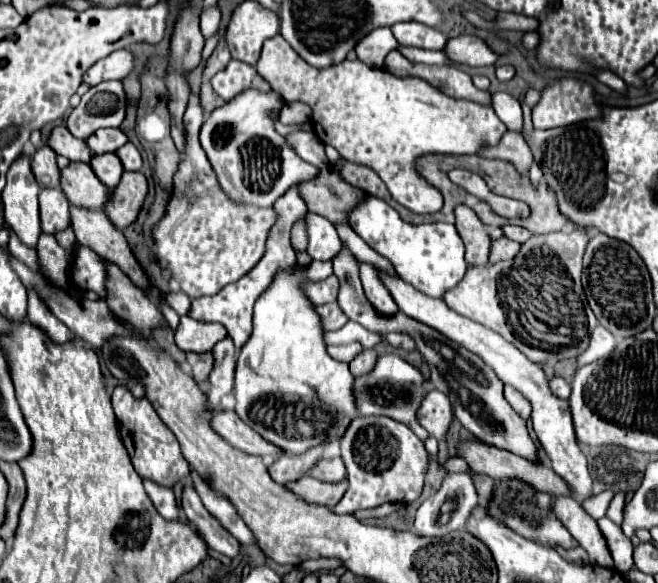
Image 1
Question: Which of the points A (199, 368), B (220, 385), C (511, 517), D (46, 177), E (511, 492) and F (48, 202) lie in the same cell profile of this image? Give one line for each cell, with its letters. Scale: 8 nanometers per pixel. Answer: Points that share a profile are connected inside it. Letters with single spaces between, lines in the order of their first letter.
A
B
C E
D
F

